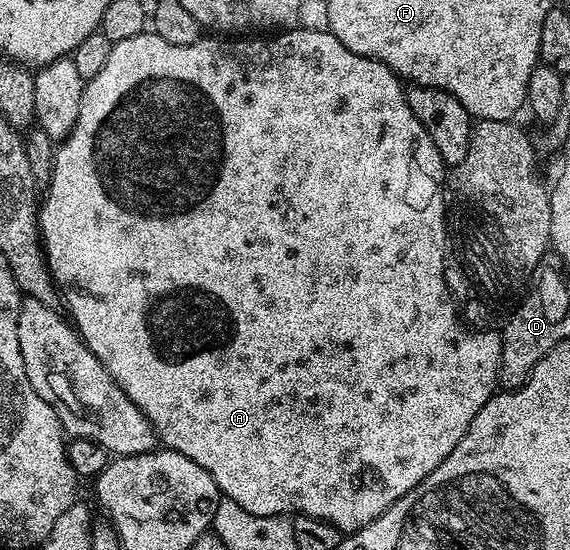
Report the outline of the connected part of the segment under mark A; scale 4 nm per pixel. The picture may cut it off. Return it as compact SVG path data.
M295 26L295 27L294 27L294 28L293 28L293 29L286 29L286 30L283 30L283 31L282 31L282 32L281 32L281 33L274 33L274 34L271 34L271 35L270 35L270 36L269 36L269 37L203 37L203 38L200 38L200 39L198 39L198 40L197 40L197 41L195 41L195 43L193 43L193 44L192 44L192 45L168 45L168 41L164 41L164 37L160 37L160 36L159 36L159 35L155 35L155 34L153 34L153 33L143 33L143 34L140 34L140 35L137 35L137 36L136 36L136 37L128 37L128 41L120 41L120 42L119 42L119 43L115 43L115 44L114 44L114 48L113 48L113 49L112 49L112 53L108 53L108 62L107 62L107 63L106 63L106 64L104 64L104 69L100 69L100 73L96 73L96 77L92 77L92 78L91 78L91 79L89 79L89 80L88 80L88 82L87 82L87 83L86 83L86 88L85 88L85 89L84 89L84 93L83 93L83 94L82 94L82 104L81 104L81 105L80 105L80 117L76 117L76 125L75 125L75 126L74 126L74 128L73 128L73 129L72 129L72 133L71 133L71 134L70 134L70 136L68 136L68 138L66 138L66 139L63 139L63 140L61 140L61 142L59 142L59 143L58 143L58 144L57 144L57 147L56 147L56 150L55 150L55 153L54 153L54 168L53 168L53 169L52 169L52 177L51 177L51 178L50 178L50 185L49 185L49 187L47 187L47 188L45 188L45 191L44 191L44 198L43 198L43 199L42 199L42 200L41 200L41 203L40 203L40 206L39 206L39 208L38 208L38 229L39 229L39 232L40 232L40 234L41 234L41 237L42 237L42 249L43 249L43 251L45 251L45 253L46 253L46 264L48 264L48 265L49 265L49 266L50 266L50 272L51 272L51 273L52 273L52 277L53 277L53 278L54 278L54 281L55 281L55 284L56 284L56 286L57 286L57 288L58 288L58 290L59 290L59 292L60 292L60 299L61 299L61 302L62 302L62 303L63 303L63 304L64 304L64 303L65 303L65 302L66 302L66 307L67 307L67 309L68 309L68 310L70 310L70 315L71 315L71 316L70 316L70 315L69 315L69 318L70 318L70 319L71 319L71 320L72 320L72 323L73 323L73 326L74 326L74 327L75 327L75 328L76 328L76 330L77 330L77 332L78 332L78 334L79 334L79 335L81 335L81 337L82 337L82 339L83 339L83 340L84 340L84 342L86 342L86 344L87 344L87 345L88 345L88 349L89 349L89 350L90 350L90 352L92 352L92 353L93 353L93 354L94 354L94 355L95 355L95 357L97 357L97 358L98 358L98 360L100 360L100 362L101 362L101 363L102 363L102 364L103 364L103 365L104 365L104 369L108 369L108 373L109 373L109 374L110 374L110 375L111 375L111 377L113 377L113 379L114 379L114 380L115 380L115 381L116 381L116 385L120 385L120 389L124 389L124 393L128 393L128 397L129 397L129 398L130 398L130 399L131 399L131 400L132 400L132 401L133 401L133 402L134 402L134 404L136 404L136 405L137 405L137 407L139 407L139 409L141 409L141 410L142 410L142 412L143 412L143 413L144 413L144 417L148 417L148 421L149 421L149 422L150 422L150 424L151 424L151 425L153 425L153 426L154 426L154 433L155 433L155 436L157 436L157 438L158 438L158 439L159 439L159 440L160 440L160 443L161 443L161 446L162 446L162 447L163 447L163 448L166 448L166 449L169 449L169 450L172 450L172 451L175 451L175 452L176 452L176 453L184 453L184 457L188 457L188 458L189 458L189 459L191 459L191 460L192 460L192 461L196 461L196 465L200 465L200 469L208 469L208 473L209 473L209 474L210 474L210 476L211 476L211 477L212 477L212 481L216 481L216 485L217 485L217 486L218 486L218 490L219 490L219 492L221 492L221 494L222 494L222 495L223 495L223 496L225 496L225 498L228 498L228 499L231 499L231 500L232 500L232 501L236 501L236 505L240 505L240 506L241 506L241 507L243 507L243 508L244 508L244 509L248 509L248 513L256 513L256 514L257 514L257 515L284 515L284 516L287 516L287 517L290 517L290 516L293 516L293 515L294 515L294 514L295 514L295 513L297 513L297 514L300 514L300 515L307 515L307 516L308 516L308 517L312 517L312 518L313 518L313 519L325 519L325 520L326 520L326 522L327 522L327 523L330 523L330 524L332 524L332 525L333 525L333 526L334 526L334 527L337 527L337 528L338 528L338 530L339 530L339 531L341 531L341 532L343 532L343 533L349 533L349 532L352 532L352 531L359 531L359 530L360 530L360 529L364 529L364 525L368 525L368 524L369 524L369 523L371 523L371 522L372 522L372 521L376 521L376 517L380 517L380 513L384 513L384 512L385 512L385 511L387 511L387 510L388 510L388 508L390 508L390 507L391 507L391 505L392 505L392 504L393 504L393 503L395 503L395 501L397 501L397 500L398 500L398 499L399 499L399 498L400 498L400 497L404 497L404 493L408 493L408 492L409 492L409 491L410 491L410 490L411 490L411 489L413 489L413 488L414 488L414 487L415 487L415 486L416 486L416 485L420 485L420 481L424 481L424 477L428 477L428 473L432 473L432 472L433 472L433 471L434 471L434 470L436 470L436 468L438 468L438 467L439 467L439 466L440 466L440 464L441 464L441 463L442 463L442 462L444 462L444 461L445 461L445 459L446 459L446 458L447 458L447 457L448 457L448 453L452 453L452 449L456 449L456 445L460 445L460 441L461 441L461 440L462 440L462 438L463 438L463 437L464 437L464 433L468 433L468 429L469 429L469 428L470 428L470 426L471 426L471 425L472 425L472 421L473 421L473 420L474 420L474 418L475 418L475 417L476 417L476 413L480 413L480 409L481 409L481 408L482 408L482 407L483 407L483 405L484 405L484 404L485 404L485 403L486 403L486 402L487 402L487 401L489 401L489 399L490 399L490 398L491 398L491 397L493 397L493 395L495 395L495 394L496 394L496 388L497 388L497 387L498 387L498 386L499 386L499 381L498 381L498 366L499 366L499 365L500 365L500 361L501 361L501 360L502 360L502 337L501 337L501 334L499 334L499 332L498 332L498 331L497 331L497 330L495 330L495 331L469 331L469 329L468 329L468 328L466 328L466 327L465 327L465 325L464 325L464 324L462 324L462 319L461 319L461 317L460 317L460 316L458 316L458 311L457 311L457 309L456 309L456 308L454 308L454 299L453 299L453 297L452 297L452 296L450 296L450 287L449 287L449 285L448 285L448 284L446 284L446 251L447 251L447 255L448 255L448 199L447 199L447 196L446 196L446 195L445 195L445 194L444 194L444 180L445 180L445 179L446 179L446 178L447 178L447 175L448 175L448 171L447 171L447 168L446 168L446 167L445 167L445 166L444 166L444 164L443 164L443 162L442 162L442 158L441 158L441 157L440 157L440 153L436 153L436 145L432 145L432 137L428 137L428 133L427 133L427 132L426 132L426 130L425 130L425 129L424 129L424 125L420 125L420 121L416 121L416 113L412 113L412 109L411 109L411 108L410 108L410 106L409 106L409 105L408 105L408 101L407 101L407 100L406 100L406 87L405 87L405 86L404 86L404 83L403 83L403 80L401 80L401 79L399 79L399 78L398 78L398 74L397 74L397 73L395 73L395 71L393 71L393 70L392 70L392 69L391 69L391 68L390 68L390 67L389 67L389 66L388 66L388 65L384 65L384 64L383 64L383 63L381 63L381 62L380 62L380 61L376 61L376 60L375 60L375 59L373 59L373 58L372 58L372 57L360 57L360 56L359 56L359 55L357 55L357 54L356 54L356 53L352 53L352 49L348 49L348 48L346 48L346 47L345 47L345 45L340 45L340 41L339 41L339 40L338 40L338 39L337 39L337 37L335 37L335 35L334 35L334 34L333 34L333 33L331 33L331 32L330 32L330 30L329 30L329 31L313 31L313 30L312 30L312 29L304 29L304 28L303 28L303 27L300 27L300 26Z

